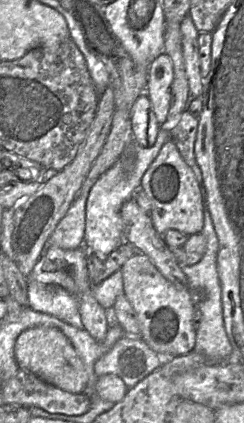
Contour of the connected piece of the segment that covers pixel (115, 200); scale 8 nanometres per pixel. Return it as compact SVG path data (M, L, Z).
M160 128L153 146L142 147L134 145L136 157L132 170L127 170L122 160L119 159L112 167L104 172L93 185L86 202L83 246L86 246L91 252L95 253L102 261L125 242L124 224L121 217L122 205L131 198L134 198L135 193L141 187L143 174L157 157L161 147L169 138L169 131Z

